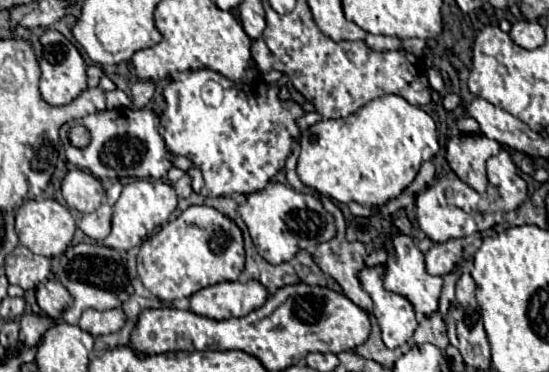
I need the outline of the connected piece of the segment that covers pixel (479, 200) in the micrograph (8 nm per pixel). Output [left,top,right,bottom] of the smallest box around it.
[417,150,527,242]

